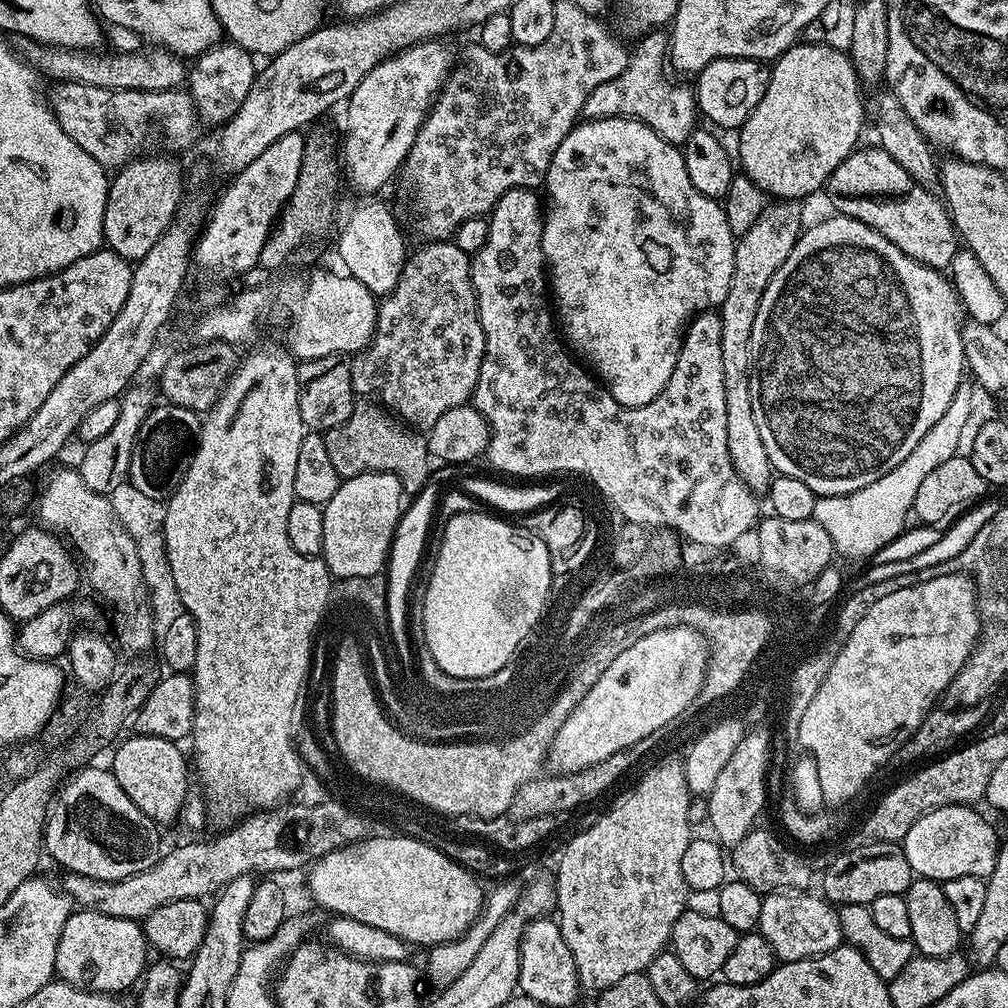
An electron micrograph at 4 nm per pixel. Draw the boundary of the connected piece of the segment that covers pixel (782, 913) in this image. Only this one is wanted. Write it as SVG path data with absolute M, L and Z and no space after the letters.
M778 891L771 895L765 895L762 902L762 914L760 915L759 933L770 942L777 961L809 960L811 956L821 956L830 950L839 948L842 943L840 935L840 917L837 909L823 895L811 896L811 891Z

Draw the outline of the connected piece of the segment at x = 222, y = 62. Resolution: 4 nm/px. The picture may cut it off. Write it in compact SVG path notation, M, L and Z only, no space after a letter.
M231 42L216 44L213 48L206 50L201 56L197 56L191 61L190 67L187 69L186 91L192 97L196 107L196 115L200 117L205 125L223 126L227 124L230 118L234 118L238 106L242 106L242 102L246 102L246 94L250 94L251 84L255 81L258 73L258 65L256 66L255 62L257 61L252 53Z

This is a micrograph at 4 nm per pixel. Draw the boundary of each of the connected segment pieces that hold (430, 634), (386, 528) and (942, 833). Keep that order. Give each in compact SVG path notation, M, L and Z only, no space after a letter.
M483 511L459 512L454 518L448 520L448 524L444 528L442 546L438 550L438 558L434 562L432 573L428 579L428 589L426 590L425 598L424 632L426 646L429 647L429 652L433 655L434 661L437 662L437 665L446 674L453 675L454 678L462 678L463 680L486 678L490 674L494 674L492 668L501 668L500 664L503 660L508 659L508 652L513 652L516 649L516 639L524 635L524 631L532 625L534 613L540 612L542 594L544 593L544 587L548 584L547 568L550 550L546 550L546 542L542 542L542 538L538 538L533 532L529 532L523 526L515 528L514 525L507 524L507 519L501 518L496 514L487 516Z
M363 472L341 483L334 498L330 498L328 503L323 505L322 559L333 577L346 581L350 578L378 575L385 571L388 553L392 551L392 536L396 532L397 522L400 521L402 511L400 499L405 499L405 496L406 493L398 478L385 472Z
M951 804L930 814L922 814L910 830L906 830L902 847L906 862L910 862L913 877L921 880L946 881L950 878L978 878L984 880L998 862L1001 837L996 837L995 828L975 807L966 804Z

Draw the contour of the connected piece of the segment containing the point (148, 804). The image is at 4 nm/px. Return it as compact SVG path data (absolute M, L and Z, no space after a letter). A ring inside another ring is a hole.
M132 734L129 740L121 739L115 745L116 753L112 756L110 771L126 790L126 798L146 814L158 826L165 826L171 820L179 821L190 795L188 789L188 770L184 762L184 752L179 743L166 738L154 738ZM120 744L120 745L119 745Z

